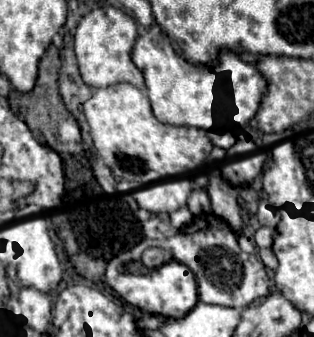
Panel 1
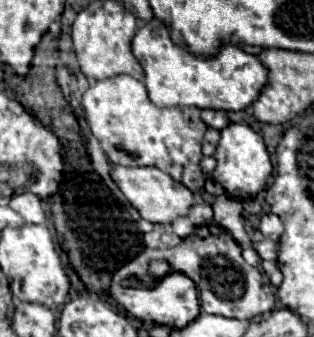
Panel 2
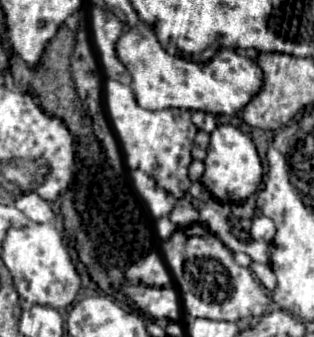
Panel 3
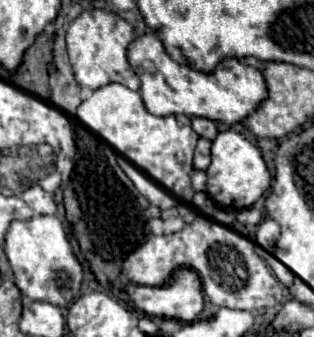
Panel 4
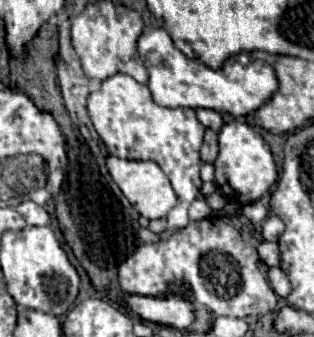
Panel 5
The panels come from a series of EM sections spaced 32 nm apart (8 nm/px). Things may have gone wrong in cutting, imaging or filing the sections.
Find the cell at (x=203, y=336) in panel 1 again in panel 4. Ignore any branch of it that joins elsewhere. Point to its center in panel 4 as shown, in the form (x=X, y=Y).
(x=226, y=325)

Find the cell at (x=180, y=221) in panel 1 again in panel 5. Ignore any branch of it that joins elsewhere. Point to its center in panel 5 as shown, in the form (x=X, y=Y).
(x=134, y=128)

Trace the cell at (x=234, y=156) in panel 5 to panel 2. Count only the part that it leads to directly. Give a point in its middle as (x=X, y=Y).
(x=244, y=168)

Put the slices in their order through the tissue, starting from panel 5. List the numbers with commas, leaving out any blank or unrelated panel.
5, 4, 3, 2, 1

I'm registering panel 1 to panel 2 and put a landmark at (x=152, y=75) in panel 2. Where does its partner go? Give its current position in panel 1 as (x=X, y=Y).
(x=155, y=88)

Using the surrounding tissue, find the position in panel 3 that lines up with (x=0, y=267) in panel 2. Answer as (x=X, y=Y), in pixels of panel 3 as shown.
(x=5, y=266)

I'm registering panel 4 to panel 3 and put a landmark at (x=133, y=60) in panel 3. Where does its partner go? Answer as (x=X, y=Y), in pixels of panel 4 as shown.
(x=141, y=66)

